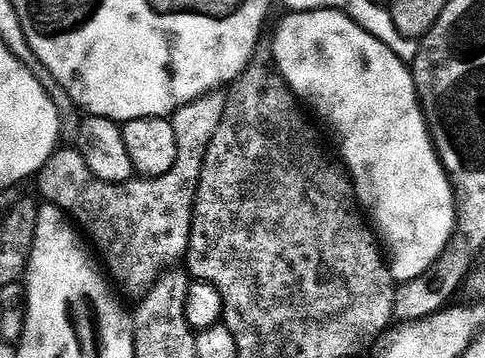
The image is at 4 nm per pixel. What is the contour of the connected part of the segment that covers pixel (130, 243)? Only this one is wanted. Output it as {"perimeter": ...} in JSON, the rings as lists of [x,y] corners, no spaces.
{"perimeter":[[[218,90],[175,112],[171,121],[179,140],[178,160],[173,169],[161,177],[134,178],[122,183],[101,181],[95,178],[90,163],[80,151],[66,148],[56,150],[47,162],[45,175],[48,182],[43,186],[44,192],[53,201],[63,202],[64,208],[91,232],[107,257],[110,277],[115,277],[129,293],[146,295],[168,267],[175,264],[170,262],[190,251],[195,232],[199,180],[202,181],[207,166],[209,142],[218,135],[228,106],[228,93]]]}

